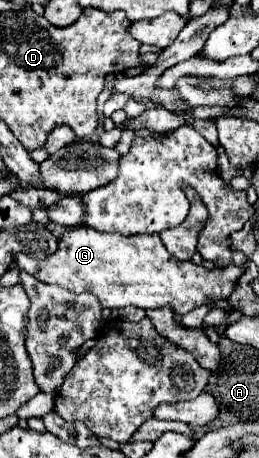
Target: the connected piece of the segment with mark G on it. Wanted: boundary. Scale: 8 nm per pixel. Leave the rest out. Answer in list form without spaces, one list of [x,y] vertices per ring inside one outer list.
[[[76,226],[64,232],[58,250],[44,260],[32,260],[26,254],[16,254],[16,264],[44,284],[58,284],[76,294],[88,292],[100,300],[102,308],[160,308],[172,306],[184,316],[196,306],[228,298],[234,282],[242,276],[242,268],[226,266],[206,270],[194,262],[172,260],[158,234],[106,234],[90,226]]]

